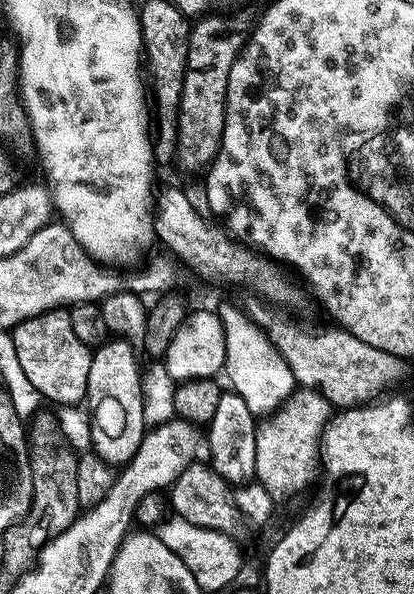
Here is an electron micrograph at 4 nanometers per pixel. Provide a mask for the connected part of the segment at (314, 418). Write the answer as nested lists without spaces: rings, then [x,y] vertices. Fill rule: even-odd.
[[[298,388],[269,416],[258,422],[256,436],[256,482],[264,487],[274,504],[280,504],[298,488],[304,487],[314,476],[314,469],[320,466],[320,447],[326,424],[332,417],[332,405],[325,394],[317,388]]]

